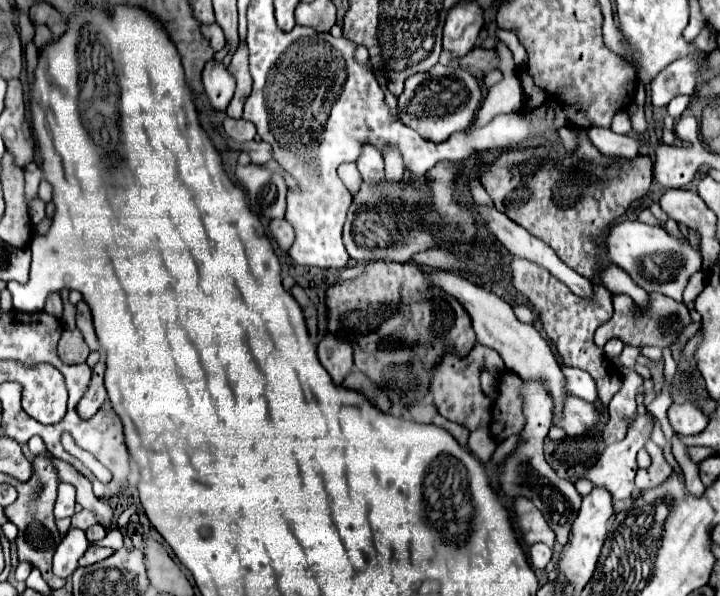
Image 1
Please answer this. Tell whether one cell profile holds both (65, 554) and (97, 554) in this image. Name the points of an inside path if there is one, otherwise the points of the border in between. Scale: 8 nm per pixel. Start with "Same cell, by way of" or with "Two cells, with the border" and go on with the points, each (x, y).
Two cells, with the border (78, 567), (78, 561), (81, 559), (81, 556), (83, 556), (83, 554), (87, 552), (91, 544)

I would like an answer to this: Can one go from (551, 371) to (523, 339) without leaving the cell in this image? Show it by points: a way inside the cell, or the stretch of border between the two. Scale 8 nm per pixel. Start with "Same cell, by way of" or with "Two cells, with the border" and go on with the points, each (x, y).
Same cell, by way of (533, 358)

